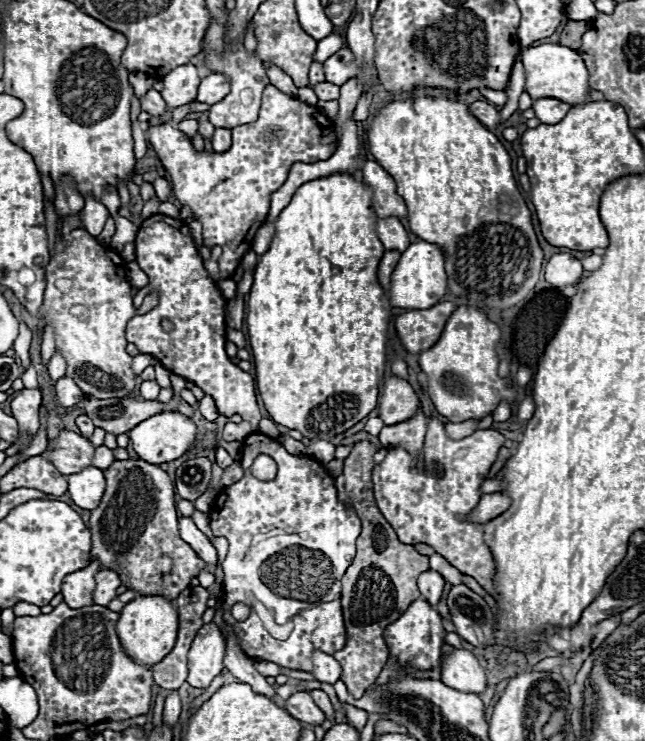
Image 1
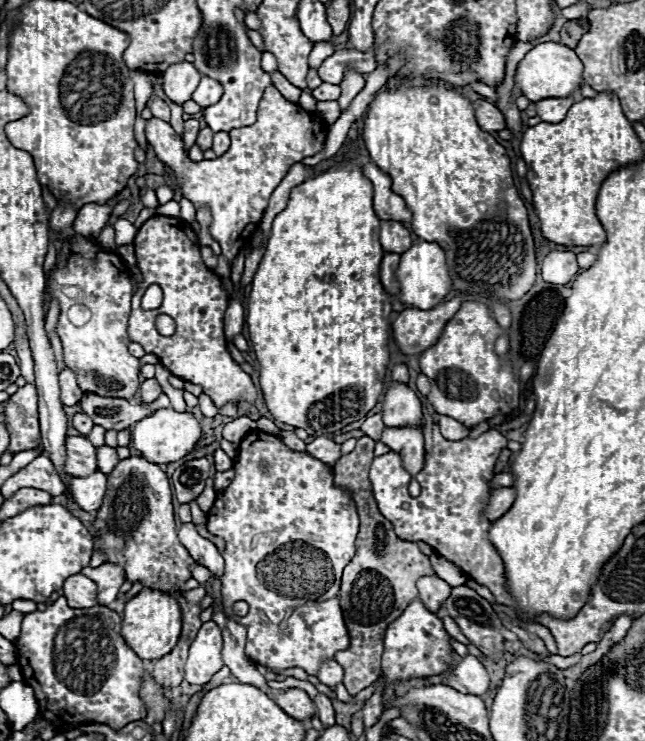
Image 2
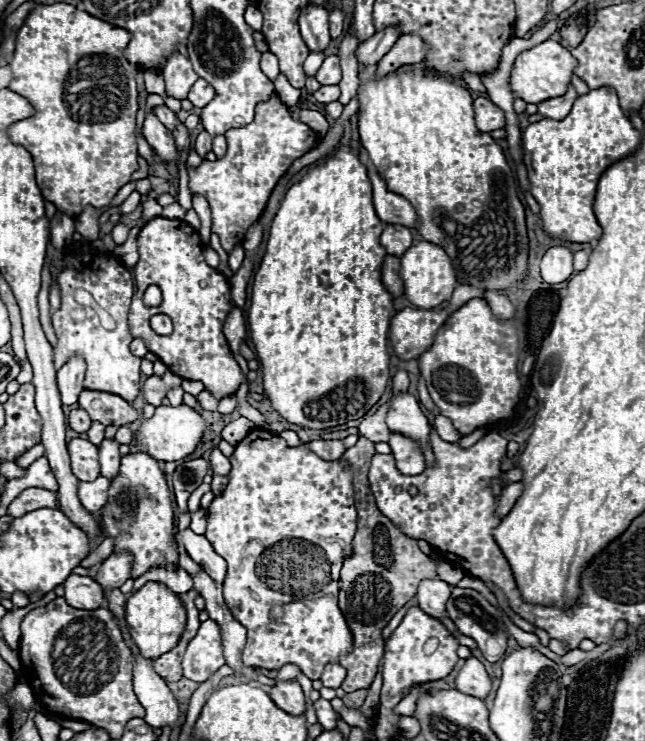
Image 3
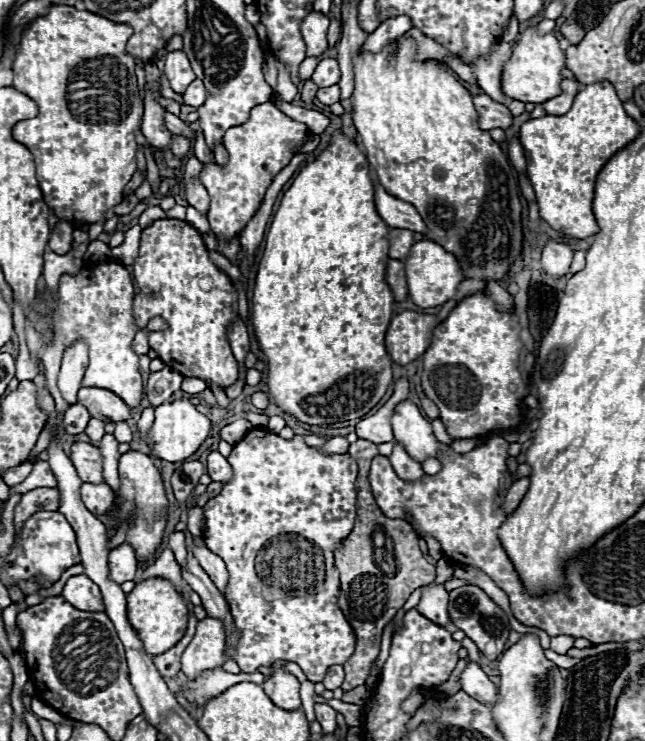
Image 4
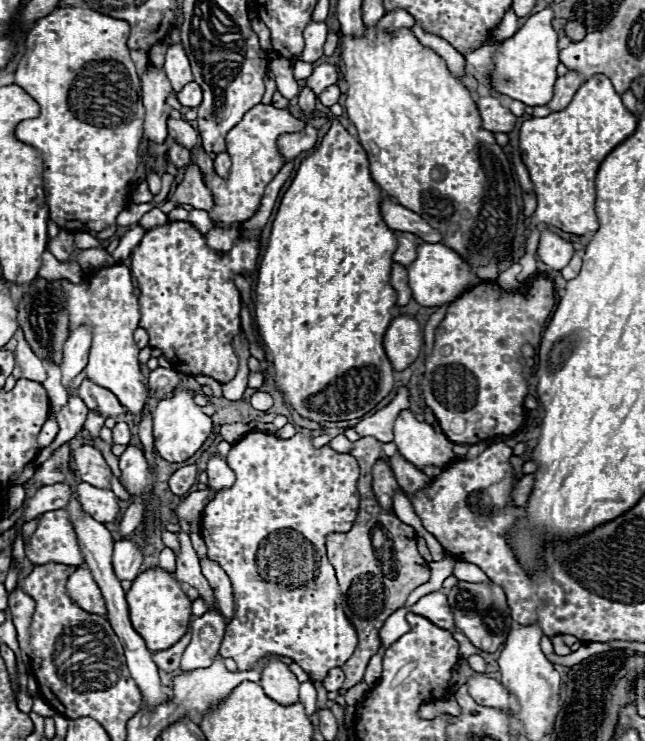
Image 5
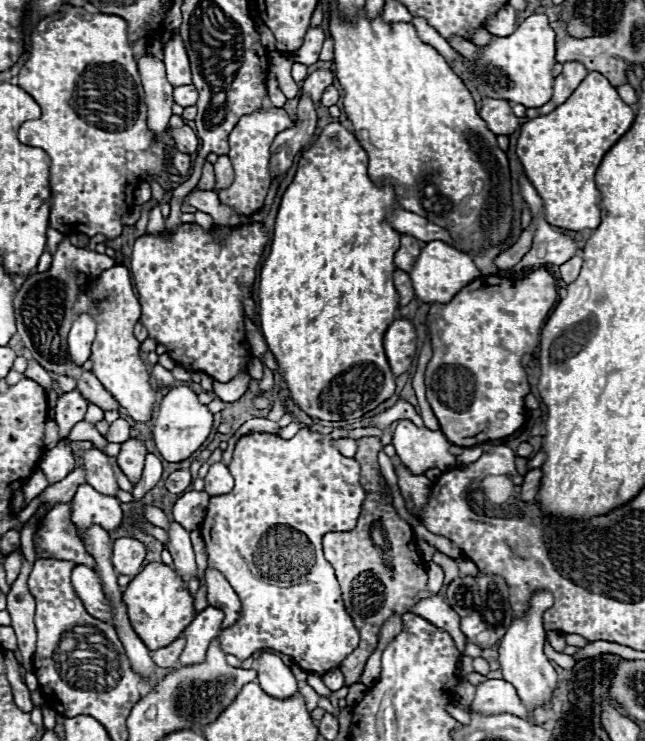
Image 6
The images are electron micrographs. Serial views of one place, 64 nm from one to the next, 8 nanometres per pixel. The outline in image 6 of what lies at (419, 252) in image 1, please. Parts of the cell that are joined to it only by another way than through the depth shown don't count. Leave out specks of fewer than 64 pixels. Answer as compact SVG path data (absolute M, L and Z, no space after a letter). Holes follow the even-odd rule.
M440 240L436 242L428 242L416 264L414 264L414 270L410 272L410 278L412 278L412 284L414 284L414 290L416 290L416 296L422 300L422 302L440 302L440 304L446 304L450 302L464 286L468 286L472 280L480 278L480 272L476 268L476 264L472 262L472 258Z

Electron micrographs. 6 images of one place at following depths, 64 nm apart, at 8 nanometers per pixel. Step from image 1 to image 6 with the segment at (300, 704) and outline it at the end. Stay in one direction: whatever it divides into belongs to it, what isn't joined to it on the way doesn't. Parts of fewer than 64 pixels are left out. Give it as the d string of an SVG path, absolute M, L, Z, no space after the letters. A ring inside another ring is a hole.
M262 652L258 658L258 682L262 690L274 698L290 698L298 690L298 682L290 668L270 652Z

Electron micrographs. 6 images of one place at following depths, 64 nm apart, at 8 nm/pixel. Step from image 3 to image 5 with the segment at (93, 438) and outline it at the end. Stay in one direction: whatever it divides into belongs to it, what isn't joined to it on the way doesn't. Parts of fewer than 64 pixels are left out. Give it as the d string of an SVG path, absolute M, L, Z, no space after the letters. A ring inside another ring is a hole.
M90 410L88 416L86 416L86 422L84 422L84 428L86 428L92 436L98 436L102 426L104 426L104 416L98 414L98 412L94 412L94 410Z

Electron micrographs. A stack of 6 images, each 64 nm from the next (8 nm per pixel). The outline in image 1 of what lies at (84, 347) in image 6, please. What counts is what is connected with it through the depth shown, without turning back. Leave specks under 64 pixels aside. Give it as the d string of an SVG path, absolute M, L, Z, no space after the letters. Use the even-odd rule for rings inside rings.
M62 376L56 382L56 402L62 408L72 408L80 404L84 398L84 392L76 386L76 382L70 376Z

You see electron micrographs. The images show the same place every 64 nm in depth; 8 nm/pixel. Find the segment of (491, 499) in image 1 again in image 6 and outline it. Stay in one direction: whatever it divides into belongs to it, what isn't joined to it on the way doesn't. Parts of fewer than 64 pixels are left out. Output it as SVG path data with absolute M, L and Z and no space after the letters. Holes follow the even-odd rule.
M534 468L534 470L530 470L530 472L524 476L522 490L520 490L522 500L526 500L526 502L528 502L528 500L534 500L534 496L538 494L540 480L542 480L542 468Z

